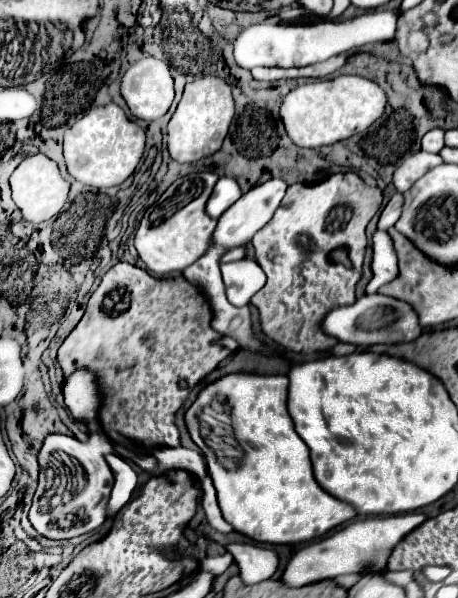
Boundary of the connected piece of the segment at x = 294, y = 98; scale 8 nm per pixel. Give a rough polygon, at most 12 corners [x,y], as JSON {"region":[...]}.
{"region":[[357,75],[289,91],[279,117],[297,147],[365,131],[385,93]]}

